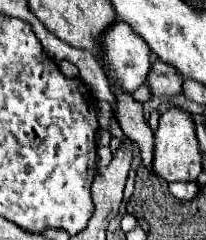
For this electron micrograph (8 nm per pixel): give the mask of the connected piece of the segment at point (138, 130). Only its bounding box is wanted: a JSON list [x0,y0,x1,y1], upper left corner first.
[112,88,154,172]

